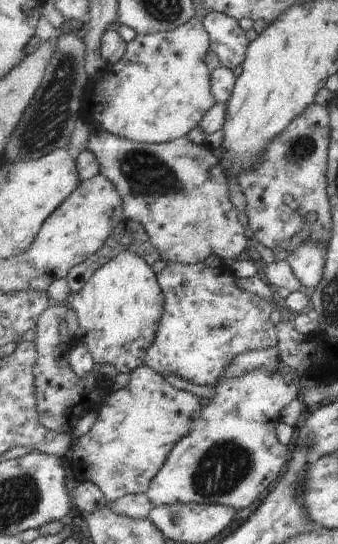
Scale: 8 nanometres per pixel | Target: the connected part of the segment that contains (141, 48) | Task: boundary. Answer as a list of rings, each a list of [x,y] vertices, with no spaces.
[[[201,16],[173,31],[138,34],[137,39],[128,42],[127,51],[119,63],[110,65],[101,79],[89,80],[81,103],[80,119],[84,120],[91,132],[109,131],[137,143],[161,144],[187,135],[217,105],[212,89],[212,70],[206,63],[211,45]]]

